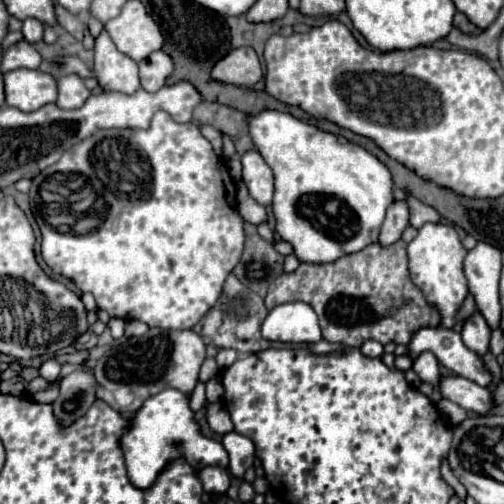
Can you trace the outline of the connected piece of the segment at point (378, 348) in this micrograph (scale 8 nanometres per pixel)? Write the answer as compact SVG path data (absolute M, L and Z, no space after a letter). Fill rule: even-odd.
M370 339L370 341L366 341L366 343L360 347L360 351L362 351L366 357L380 357L380 355L384 353L384 347L382 347L378 341Z

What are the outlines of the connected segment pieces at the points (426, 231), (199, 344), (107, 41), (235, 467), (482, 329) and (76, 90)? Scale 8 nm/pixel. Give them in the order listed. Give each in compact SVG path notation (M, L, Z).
M426 223L418 231L418 235L408 243L410 279L426 295L426 301L438 309L440 327L444 329L454 327L456 313L462 309L462 303L468 295L468 285L466 285L464 271L462 271L464 257L466 257L466 249L462 247L452 225Z
M150 329L142 337L132 337L126 343L110 349L98 359L94 379L98 383L96 397L106 401L116 411L136 411L144 399L174 387L190 395L198 383L200 365L206 359L206 345L194 331Z
M102 31L96 39L94 51L94 77L102 91L118 91L130 95L140 89L138 63L120 53L106 31Z
M226 433L222 437L222 443L230 455L230 467L228 471L234 475L234 477L242 477L246 473L248 467L252 467L254 463L254 443L240 435L240 433Z
M472 315L462 329L462 341L468 349L472 349L474 353L478 353L482 357L490 345L490 331L492 329L488 327L488 323L482 315Z
M64 75L58 79L58 101L60 109L78 109L86 103L90 91L78 75Z

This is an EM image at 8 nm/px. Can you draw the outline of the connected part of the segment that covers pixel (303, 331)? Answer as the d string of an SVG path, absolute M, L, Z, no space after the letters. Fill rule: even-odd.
M300 301L278 305L264 319L262 337L280 343L318 343L322 339L318 315Z

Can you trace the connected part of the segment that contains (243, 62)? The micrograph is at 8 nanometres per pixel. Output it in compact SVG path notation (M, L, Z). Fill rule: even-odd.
M252 47L232 49L222 61L212 69L212 77L222 83L232 83L240 87L252 87L264 79L262 65Z

